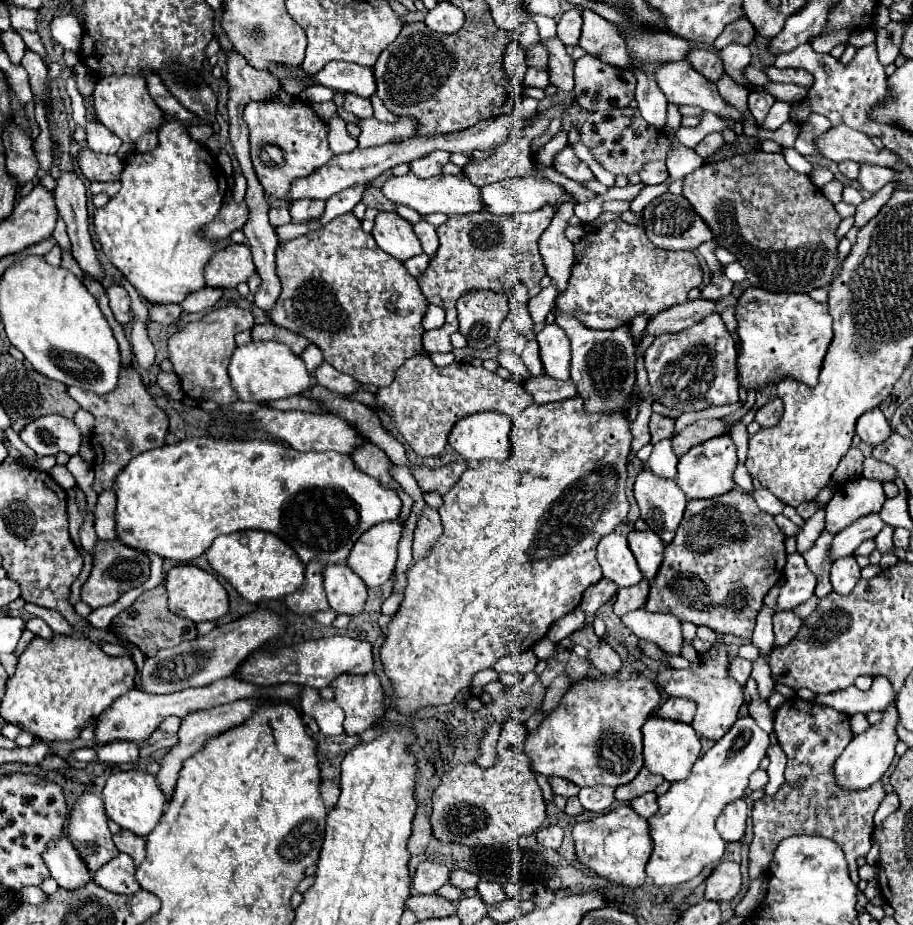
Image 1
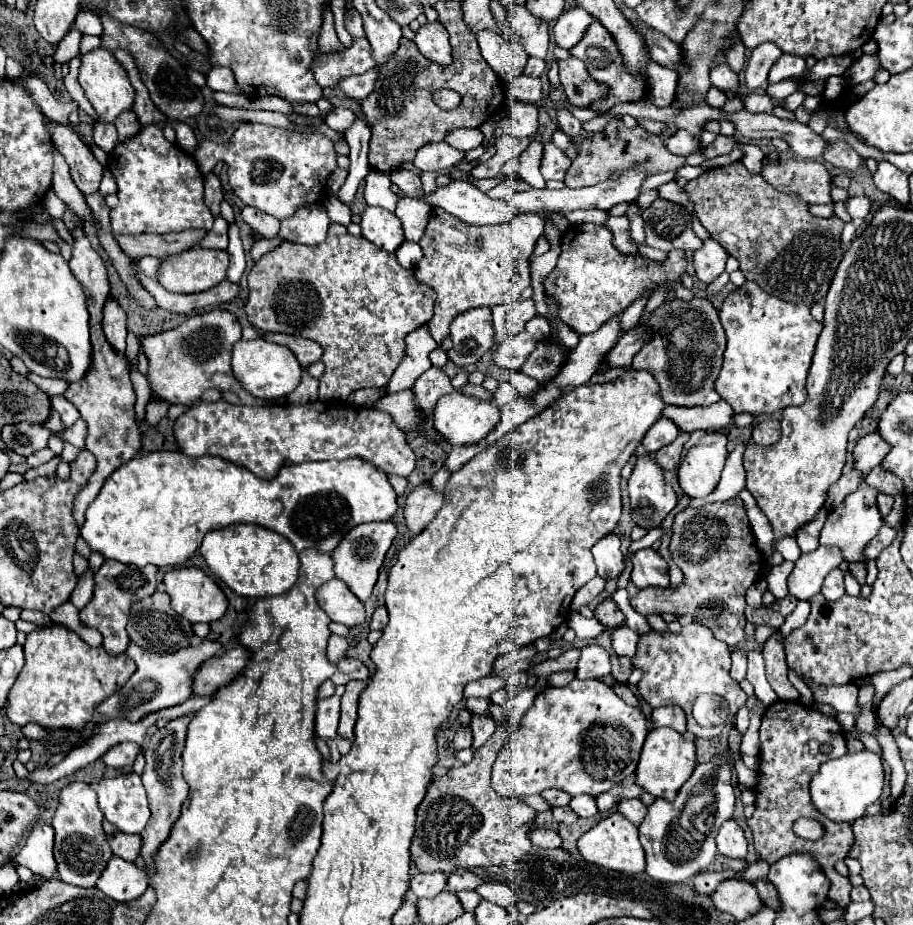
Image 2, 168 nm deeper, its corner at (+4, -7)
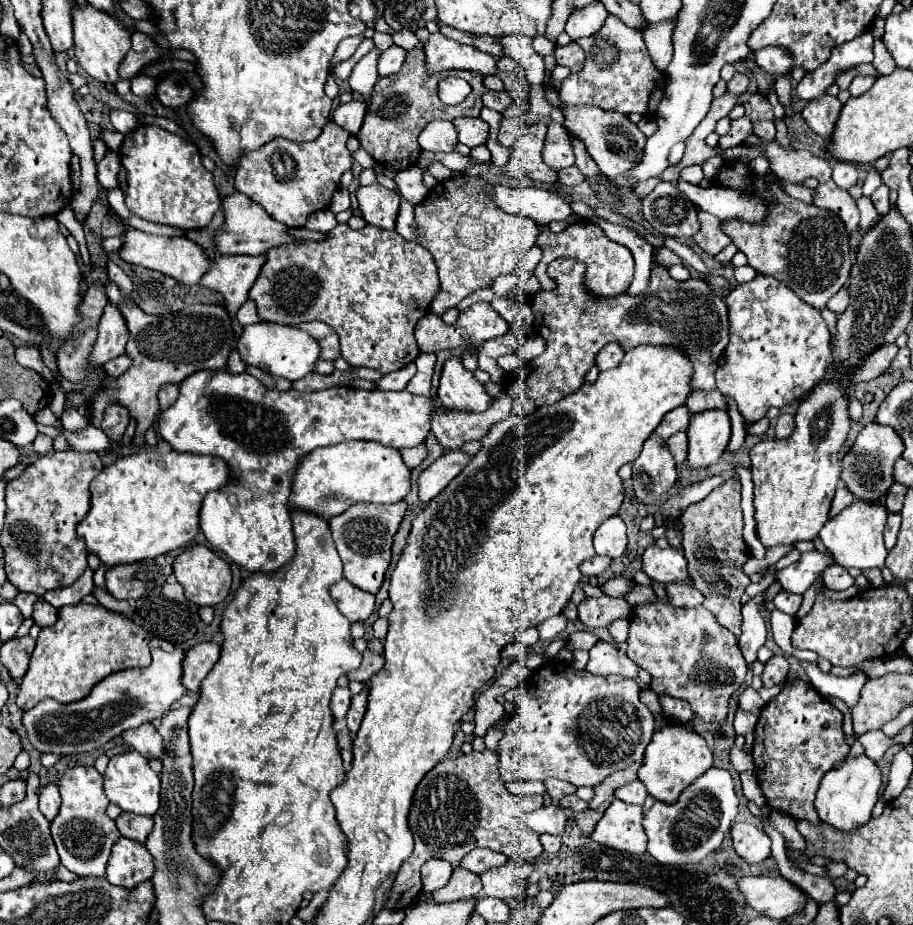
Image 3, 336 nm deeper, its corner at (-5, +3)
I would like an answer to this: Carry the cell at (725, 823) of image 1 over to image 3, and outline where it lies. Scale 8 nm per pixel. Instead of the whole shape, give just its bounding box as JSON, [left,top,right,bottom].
[730,823,770,865]

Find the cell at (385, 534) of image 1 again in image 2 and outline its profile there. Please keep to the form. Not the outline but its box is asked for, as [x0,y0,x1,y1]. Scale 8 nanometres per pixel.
[333,521,397,601]

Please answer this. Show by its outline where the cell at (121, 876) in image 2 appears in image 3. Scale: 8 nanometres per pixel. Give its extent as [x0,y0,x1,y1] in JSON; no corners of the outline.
[106,837,154,889]

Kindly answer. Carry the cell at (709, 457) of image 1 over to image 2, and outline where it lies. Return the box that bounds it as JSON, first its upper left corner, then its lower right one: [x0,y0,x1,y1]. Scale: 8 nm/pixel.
[679,433,727,497]

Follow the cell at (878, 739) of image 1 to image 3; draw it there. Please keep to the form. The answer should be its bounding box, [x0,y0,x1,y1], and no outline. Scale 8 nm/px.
[816,755,882,833]

